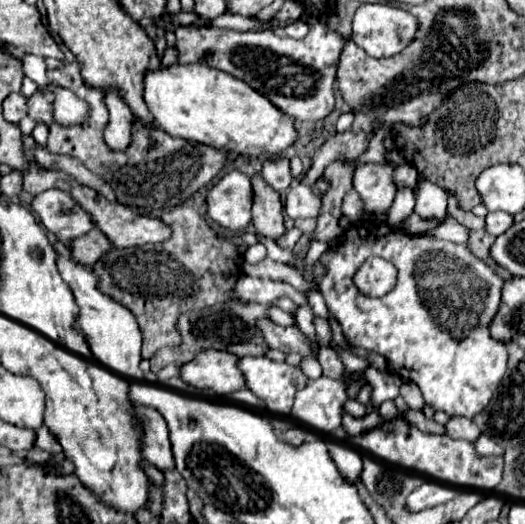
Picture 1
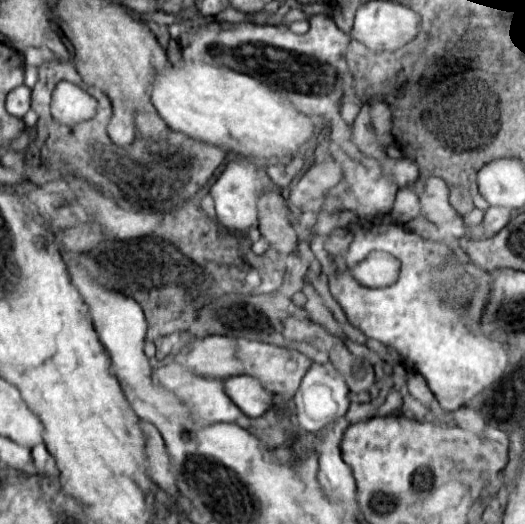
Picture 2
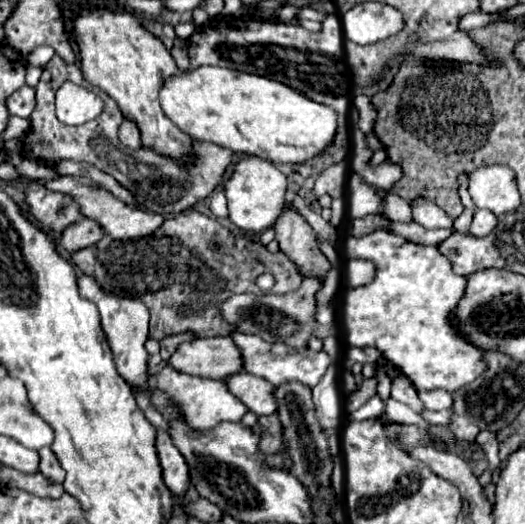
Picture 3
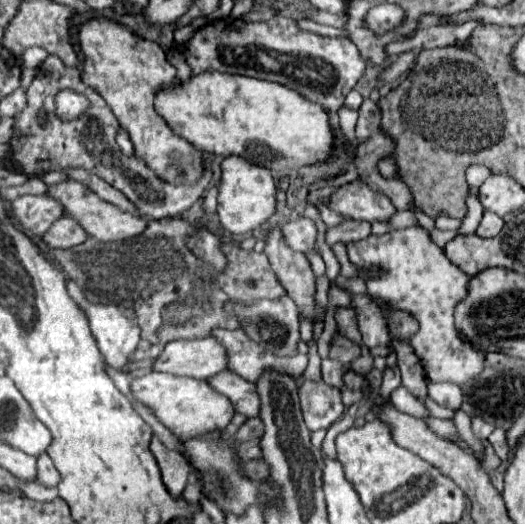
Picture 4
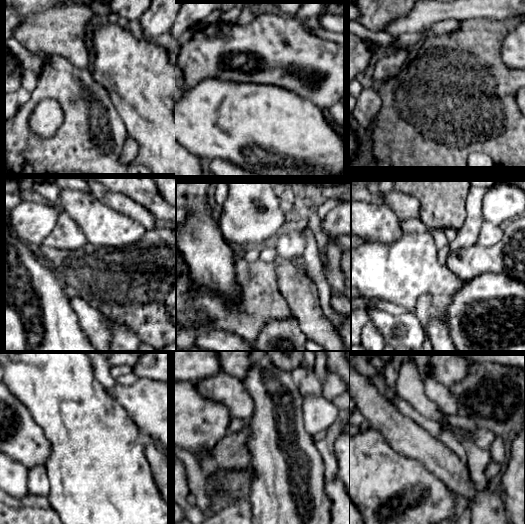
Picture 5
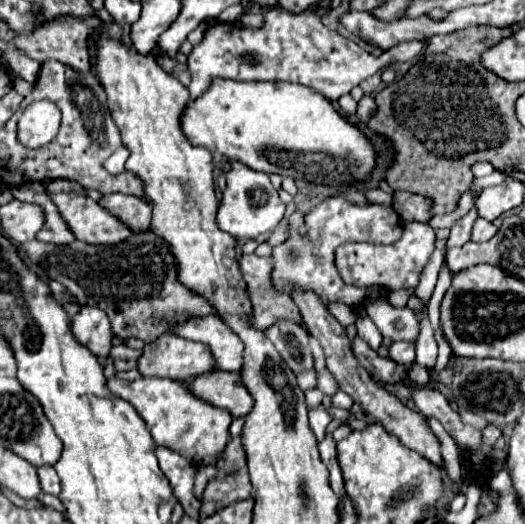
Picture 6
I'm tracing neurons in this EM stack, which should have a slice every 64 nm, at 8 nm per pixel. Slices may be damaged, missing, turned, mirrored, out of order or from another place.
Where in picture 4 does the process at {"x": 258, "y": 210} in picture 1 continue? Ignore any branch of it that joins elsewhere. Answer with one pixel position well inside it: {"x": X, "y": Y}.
{"x": 292, "y": 268}

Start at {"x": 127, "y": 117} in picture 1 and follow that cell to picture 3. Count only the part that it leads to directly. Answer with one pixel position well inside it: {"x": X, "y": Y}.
{"x": 131, "y": 136}

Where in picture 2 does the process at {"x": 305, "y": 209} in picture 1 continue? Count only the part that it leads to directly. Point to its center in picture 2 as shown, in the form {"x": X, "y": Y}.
{"x": 319, "y": 180}

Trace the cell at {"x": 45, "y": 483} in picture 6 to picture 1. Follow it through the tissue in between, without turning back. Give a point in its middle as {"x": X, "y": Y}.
{"x": 46, "y": 441}

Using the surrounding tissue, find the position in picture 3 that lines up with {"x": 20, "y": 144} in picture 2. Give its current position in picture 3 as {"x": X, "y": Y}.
{"x": 25, "y": 144}

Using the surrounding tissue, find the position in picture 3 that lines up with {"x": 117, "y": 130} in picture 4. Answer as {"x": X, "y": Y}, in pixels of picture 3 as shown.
{"x": 123, "y": 129}

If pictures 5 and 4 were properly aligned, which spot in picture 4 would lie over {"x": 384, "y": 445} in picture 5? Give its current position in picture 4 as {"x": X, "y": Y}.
{"x": 385, "y": 439}

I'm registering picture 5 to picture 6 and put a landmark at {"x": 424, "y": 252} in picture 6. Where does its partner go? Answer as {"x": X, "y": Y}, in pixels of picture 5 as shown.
{"x": 426, "y": 259}

